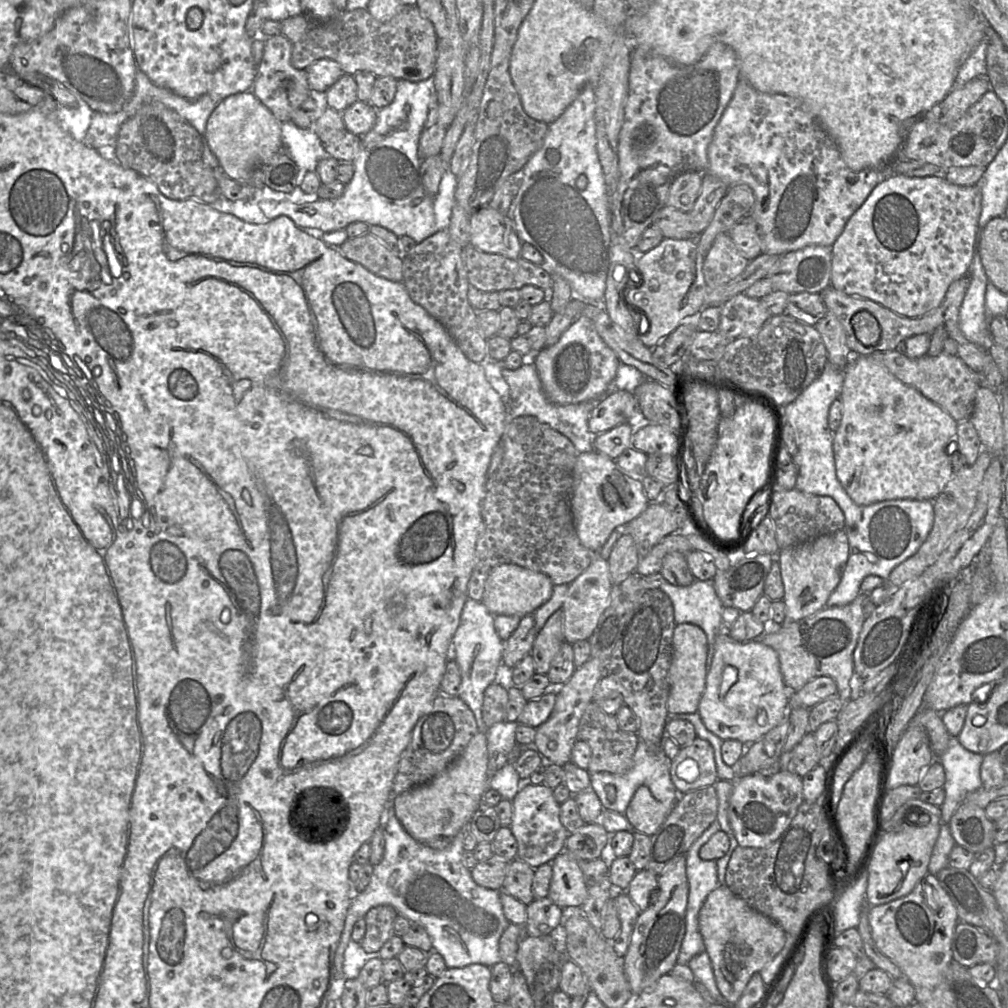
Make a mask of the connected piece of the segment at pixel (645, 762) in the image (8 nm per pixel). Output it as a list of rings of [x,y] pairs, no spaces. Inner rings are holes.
[[[639,738],[639,743],[634,754],[634,766],[624,775],[611,774],[608,772],[598,772],[590,774],[590,787],[599,797],[604,809],[624,814],[636,790],[644,785],[649,788],[653,797],[664,805],[674,805],[680,793],[676,789],[671,775],[671,759],[669,759],[662,749],[655,750],[650,748],[647,743]],[[607,786],[614,786],[616,798],[610,802],[607,796]]]

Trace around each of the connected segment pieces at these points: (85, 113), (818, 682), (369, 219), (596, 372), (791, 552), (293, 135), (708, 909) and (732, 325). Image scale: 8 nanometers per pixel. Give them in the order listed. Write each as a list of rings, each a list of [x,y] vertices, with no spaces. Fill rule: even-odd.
[[[78,98],[78,104],[74,107],[58,104],[56,119],[75,140],[83,142],[94,112],[96,111],[93,111],[85,101]]]
[[[819,676],[810,680],[800,690],[790,692],[789,708],[810,709],[827,698],[837,695],[838,689],[834,679],[829,676]]]
[[[434,75],[421,82],[410,82],[405,79],[397,81],[397,91],[394,100],[386,107],[379,109],[374,127],[361,137],[359,153],[354,164],[354,175],[346,185],[344,193],[336,199],[318,199],[303,203],[290,200],[274,201],[262,199],[258,202],[264,215],[272,220],[279,216],[289,217],[297,227],[316,228],[324,233],[345,229],[352,222],[365,222],[378,225],[392,231],[398,237],[409,236],[420,243],[436,233],[437,223],[433,209],[433,197],[426,191],[421,178],[421,163],[419,156],[419,141],[428,112],[434,105]]]
[[[582,314],[554,345],[544,347],[531,358],[547,398],[561,405],[603,398],[611,390],[620,365],[615,352],[599,336],[593,322]]]
[[[844,530],[819,536],[809,542],[780,549],[776,559],[780,564],[784,585],[785,620],[781,625],[809,617],[826,607],[826,602],[839,584],[849,557],[848,538]]]
[[[291,120],[282,123],[282,142],[282,152],[286,152],[303,173],[315,172],[318,163],[330,156],[314,129],[300,128]]]
[[[720,884],[709,893],[700,909],[698,924],[717,987],[731,1006],[735,1006],[752,975],[759,973],[787,940],[787,934],[779,925],[750,907],[726,884]]]
[[[740,293],[721,305],[718,332],[729,341],[756,335],[771,317],[759,299]]]

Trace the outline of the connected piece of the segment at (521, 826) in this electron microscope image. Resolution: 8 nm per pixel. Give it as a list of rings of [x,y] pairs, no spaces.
[[[523,783],[512,802],[512,822],[510,829],[518,844],[517,858],[530,867],[551,863],[553,859],[565,850],[569,835],[560,819],[560,804],[556,801],[553,789],[546,784],[533,785]]]

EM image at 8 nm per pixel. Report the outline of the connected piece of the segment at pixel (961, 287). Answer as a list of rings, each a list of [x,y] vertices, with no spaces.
[[[969,274],[954,281],[945,294],[942,303],[935,309],[920,317],[905,317],[882,305],[859,296],[851,296],[836,290],[831,285],[823,290],[820,295],[826,307],[841,323],[846,343],[852,357],[869,356],[876,352],[894,351],[906,339],[919,334],[931,334],[935,329],[944,326],[948,337],[957,343],[957,356],[976,373],[984,373],[986,366],[993,361],[989,350],[978,347],[969,342],[959,328],[959,312],[970,285]]]

